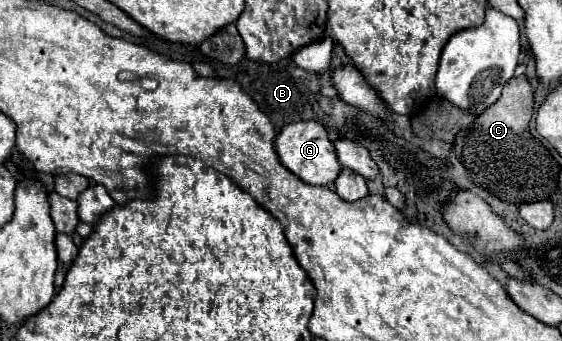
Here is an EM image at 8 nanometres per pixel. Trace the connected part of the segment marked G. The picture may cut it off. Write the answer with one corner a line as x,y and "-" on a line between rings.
294,122
288,124
280,130
280,134
274,140
276,152
280,162
300,180
304,180
306,184
314,184
314,186
326,186
330,182
336,180
336,176
340,174
342,166
336,158
336,148
328,138
326,128
320,122

